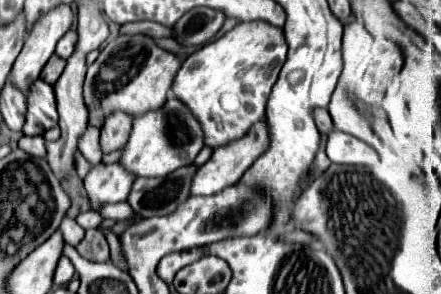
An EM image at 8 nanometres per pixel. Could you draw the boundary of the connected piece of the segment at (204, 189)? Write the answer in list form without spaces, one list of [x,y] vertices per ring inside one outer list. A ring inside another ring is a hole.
[[[265,120],[263,122],[257,122],[249,132],[247,136],[239,138],[239,140],[233,140],[231,144],[227,146],[221,146],[213,152],[213,156],[201,166],[197,168],[193,180],[191,180],[191,188],[189,188],[189,194],[191,196],[215,196],[217,192],[221,192],[223,188],[229,188],[233,184],[237,184],[243,176],[243,172],[267,150],[269,146],[269,134],[267,134],[267,124]]]

